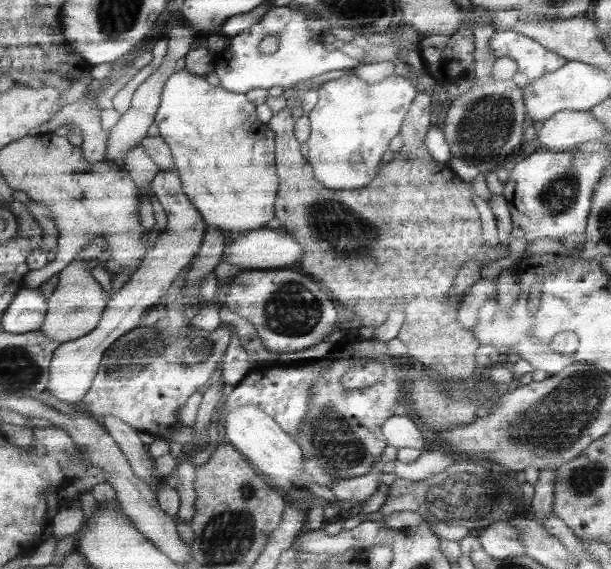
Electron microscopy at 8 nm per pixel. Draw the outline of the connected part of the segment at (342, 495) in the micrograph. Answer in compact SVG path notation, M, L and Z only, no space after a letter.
M373 469L365 477L343 479L343 481L337 481L335 485L331 485L329 489L333 491L333 495L337 499L361 505L361 503L365 503L379 489L379 485L383 483L383 475L385 475L383 469Z

